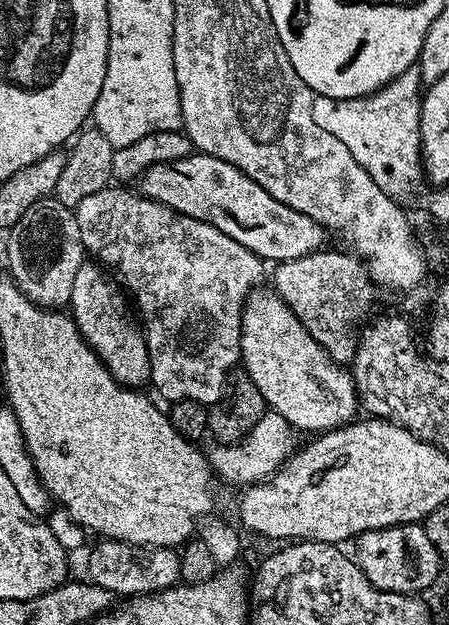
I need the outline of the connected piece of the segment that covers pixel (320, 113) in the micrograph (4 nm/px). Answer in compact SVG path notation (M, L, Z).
M410 68L397 78L391 79L382 89L374 93L368 93L365 97L355 99L331 99L330 97L314 96L311 115L315 115L315 123L323 127L323 131L331 131L339 143L344 143L347 151L375 179L379 191L394 199L401 199L401 196L416 183L422 180L423 166L421 163L421 99L423 96L423 82L421 74L416 68Z

